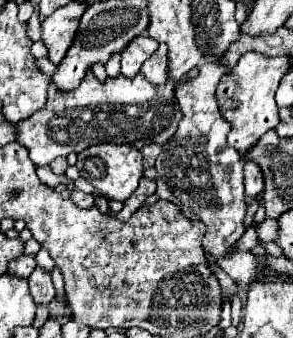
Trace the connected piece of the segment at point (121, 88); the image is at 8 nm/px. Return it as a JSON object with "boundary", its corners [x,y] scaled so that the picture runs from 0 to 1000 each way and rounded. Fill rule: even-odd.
{"boundary":[[[304,210],[290,240],[249,269],[215,275],[167,257],[160,311],[99,352],[58,364],[58,423],[92,435],[119,488],[167,488],[188,464],[276,453],[324,423],[427,423],[461,441],[481,441],[509,423],[556,429],[597,399],[625,346],[597,293],[597,257],[604,246],[590,234],[543,257],[509,246],[488,222],[468,222],[468,234],[427,234],[420,222],[399,234],[372,228],[358,246],[345,246]],[[263,317],[304,317],[311,328],[345,328],[345,340],[290,340],[290,322]],[[502,328],[515,328],[515,340],[495,340]]]}

